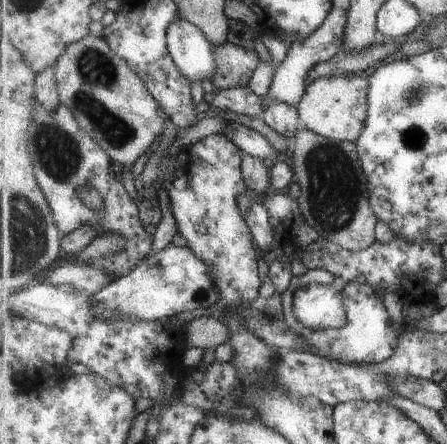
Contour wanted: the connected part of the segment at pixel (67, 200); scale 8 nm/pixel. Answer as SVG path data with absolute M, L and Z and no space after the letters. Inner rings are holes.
M36 96L31 102L31 123L28 131L28 148L35 166L35 173L38 179L40 188L43 188L44 194L49 200L53 210L56 226L60 229L62 236L74 232L82 225L94 225L99 228L99 231L106 233L108 231L119 233L125 237L127 242L125 248L119 253L106 254L104 260L94 262L95 265L100 265L105 268L107 275L112 275L114 278L123 277L131 272L131 270L142 260L152 254L153 237L146 232L146 227L142 224L139 215L139 203L132 200L132 196L128 194L126 186L122 184L120 177L119 166L112 160L111 156L93 139L82 127L77 120L77 116L73 110L61 102L59 108L54 111L48 109L44 103L41 103ZM83 185L88 187L98 188L104 197L105 207L100 210L94 210L80 198L80 191Z

